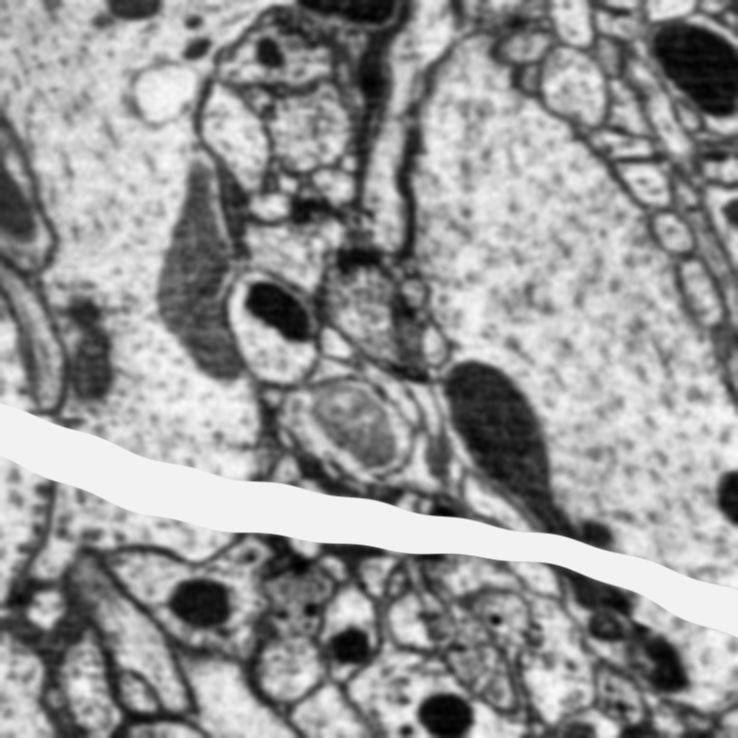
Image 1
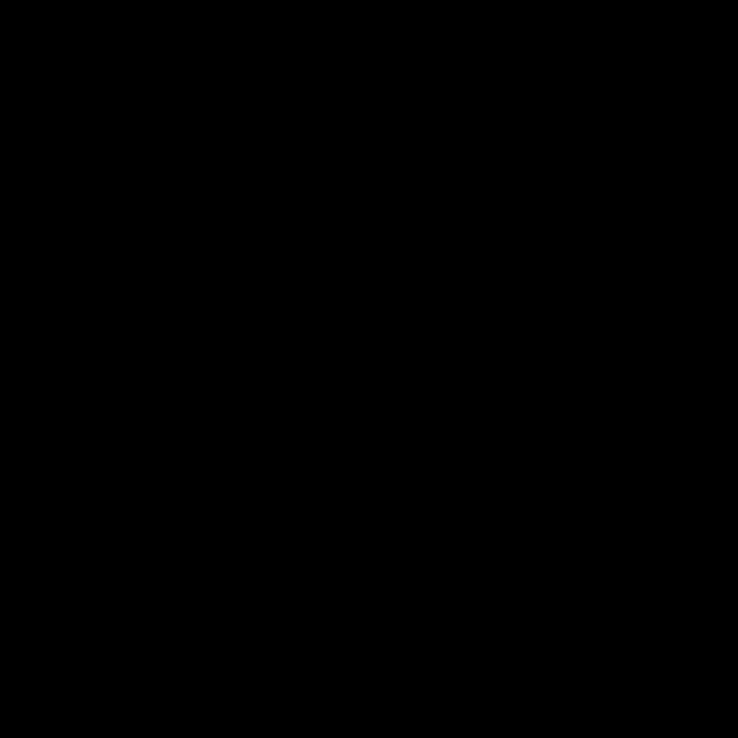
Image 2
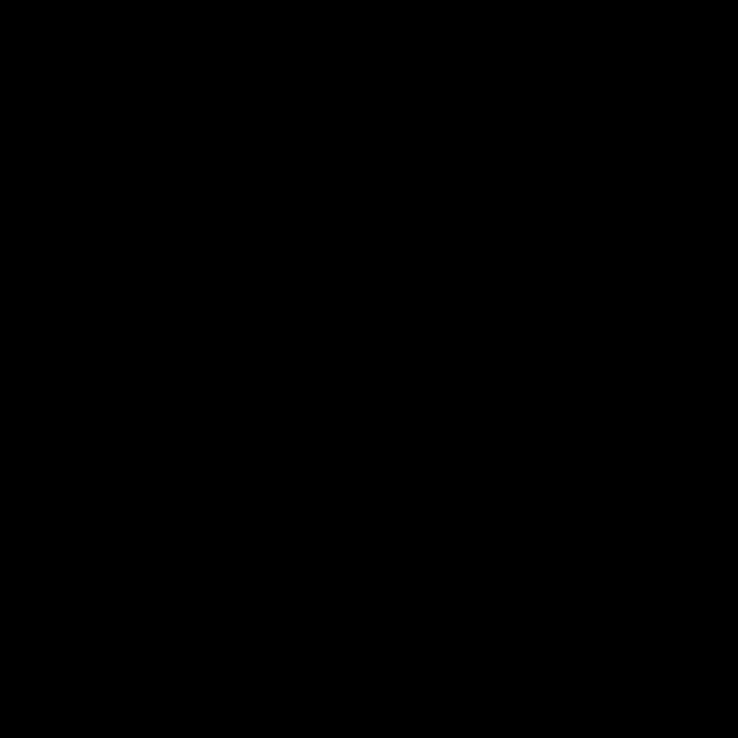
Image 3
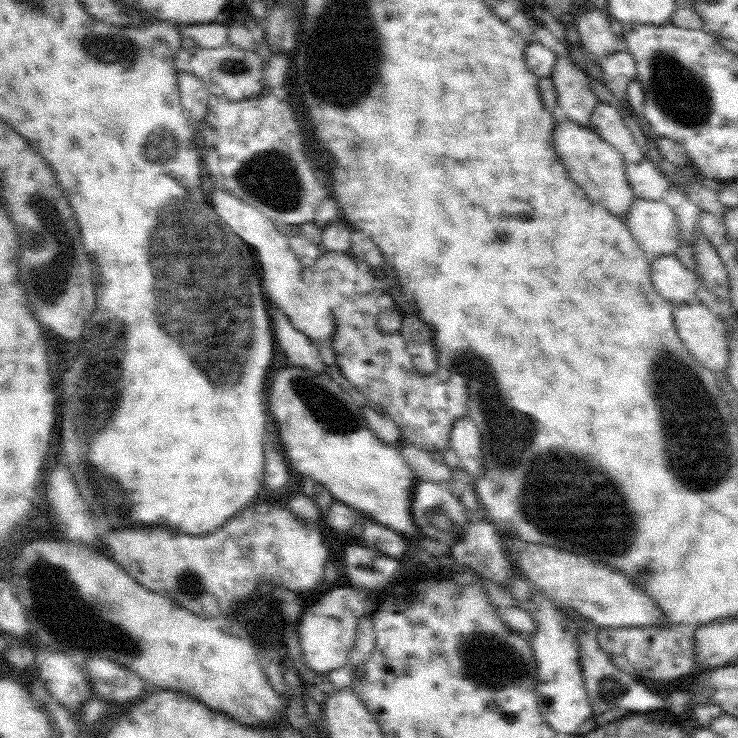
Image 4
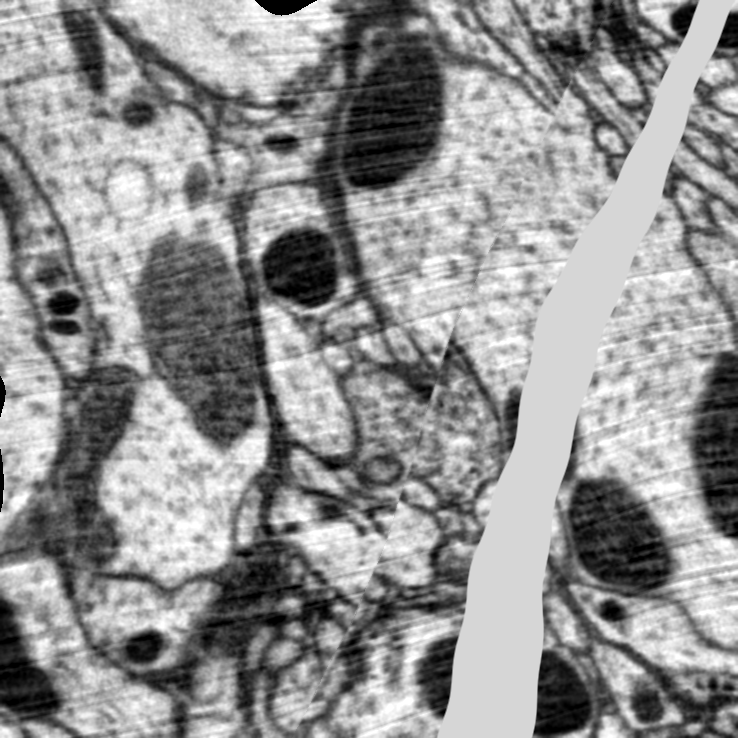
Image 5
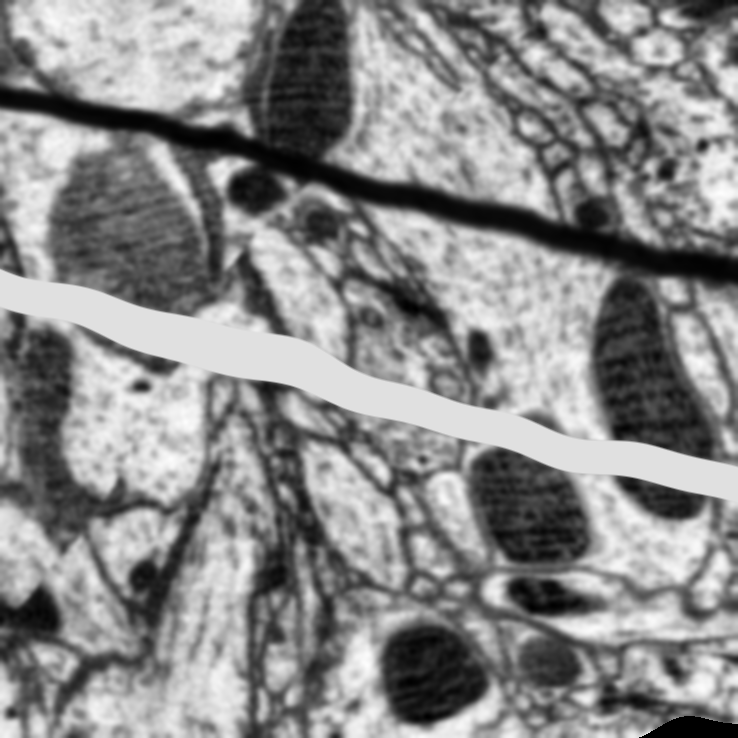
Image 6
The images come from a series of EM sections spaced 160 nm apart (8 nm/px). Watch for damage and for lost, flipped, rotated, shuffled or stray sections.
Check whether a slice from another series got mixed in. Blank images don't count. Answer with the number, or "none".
none

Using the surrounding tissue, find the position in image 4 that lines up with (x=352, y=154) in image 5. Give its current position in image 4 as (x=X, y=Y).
(x=302, y=71)

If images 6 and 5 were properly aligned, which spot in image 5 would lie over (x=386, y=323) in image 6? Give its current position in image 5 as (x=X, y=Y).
(x=409, y=428)

